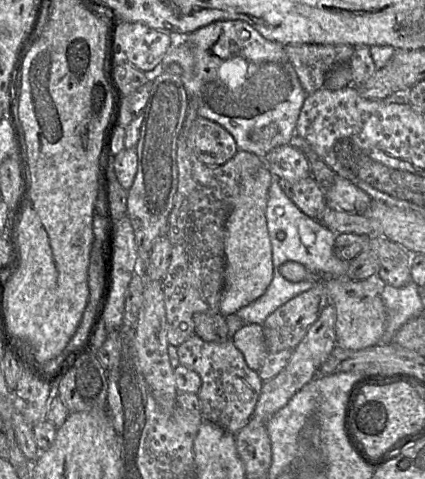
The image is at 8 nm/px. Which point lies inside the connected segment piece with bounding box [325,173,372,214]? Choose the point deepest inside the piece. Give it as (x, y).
(343, 194)

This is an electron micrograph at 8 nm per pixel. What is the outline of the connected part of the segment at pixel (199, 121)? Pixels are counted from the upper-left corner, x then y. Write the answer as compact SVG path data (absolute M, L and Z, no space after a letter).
M198 116L187 132L187 142L206 165L220 166L238 151L235 139L221 125Z

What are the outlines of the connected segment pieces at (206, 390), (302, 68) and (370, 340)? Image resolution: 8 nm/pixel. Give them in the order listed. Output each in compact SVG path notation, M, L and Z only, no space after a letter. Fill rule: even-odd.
M193 334L177 347L177 354L179 363L197 372L201 378L197 396L203 419L237 433L252 417L258 401L263 384L258 371L247 366L231 339L222 343L207 342Z
M290 44L284 49L306 94L324 88L327 72L334 66L349 63L354 47L349 44Z
M372 275L369 278L361 281L353 281L349 279L347 276L345 277L328 277L324 280L326 282L326 288L327 288L327 296L328 296L328 302L332 303L336 308L336 321L335 321L335 331L336 331L336 339L337 339L337 345L348 349L348 350L361 350L365 348L369 348L375 345L378 345L384 340L384 333L385 333L385 325L386 325L386 308L384 305L384 302L381 298L382 291L385 286L385 282L381 280L377 275Z

